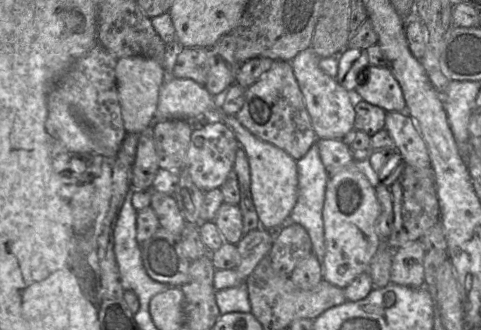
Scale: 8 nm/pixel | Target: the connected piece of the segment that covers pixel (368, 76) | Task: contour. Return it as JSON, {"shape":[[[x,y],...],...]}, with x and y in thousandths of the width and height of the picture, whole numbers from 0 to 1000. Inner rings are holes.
{"shape":[[[767,200],[759,212],[759,242],[732,285],[738,300],[757,303],[802,339],[846,336],[836,267],[811,206]]]}

